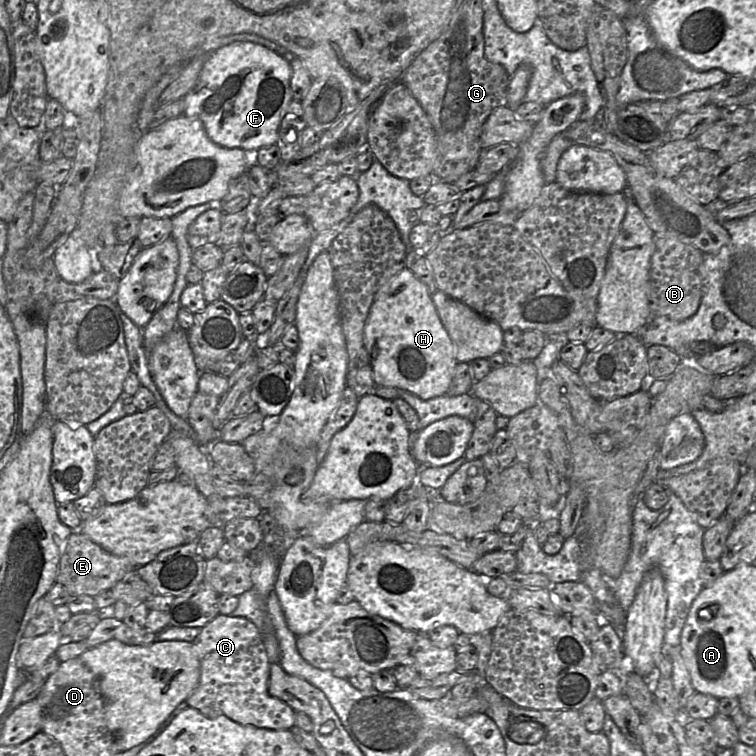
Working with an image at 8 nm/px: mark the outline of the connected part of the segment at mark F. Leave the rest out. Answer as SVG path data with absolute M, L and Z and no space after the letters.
M234 41L211 52L195 87L184 97L184 114L201 120L208 137L225 148L258 150L276 144L283 113L293 100L291 66L269 48Z

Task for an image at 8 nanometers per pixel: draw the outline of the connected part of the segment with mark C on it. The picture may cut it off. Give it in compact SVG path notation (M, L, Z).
M218 614L201 628L193 642L200 662L200 681L195 690L186 699L187 705L209 716L225 716L245 726L275 731L289 731L295 725L295 712L280 699L268 692L270 661L266 652L261 631L253 622L244 617Z

